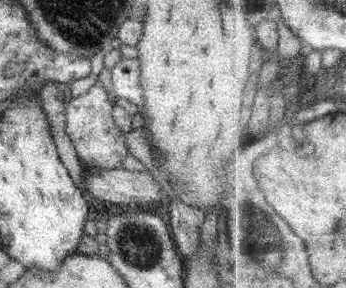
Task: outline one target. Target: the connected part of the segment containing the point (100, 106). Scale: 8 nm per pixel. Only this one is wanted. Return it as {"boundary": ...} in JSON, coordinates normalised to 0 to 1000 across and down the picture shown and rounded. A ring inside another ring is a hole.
{"boundary":[[[280,281],[249,323],[188,358],[191,462],[214,500],[225,545],[249,580],[266,587],[335,587],[376,538],[364,507],[358,455],[350,455],[324,410],[324,358],[312,319]]]}

